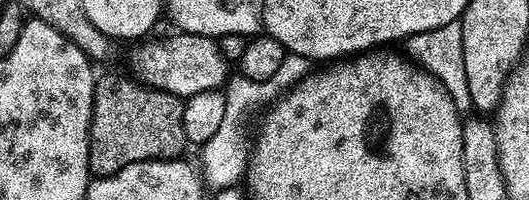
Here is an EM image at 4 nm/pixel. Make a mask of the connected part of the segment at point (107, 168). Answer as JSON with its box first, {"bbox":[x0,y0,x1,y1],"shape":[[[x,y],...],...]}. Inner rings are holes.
{"bbox":[89,72,189,177],"shape":[[[100,72],[95,78],[89,143],[89,167],[95,177],[113,175],[129,163],[182,158],[183,148],[189,145],[183,122],[184,98],[127,77]]]}

